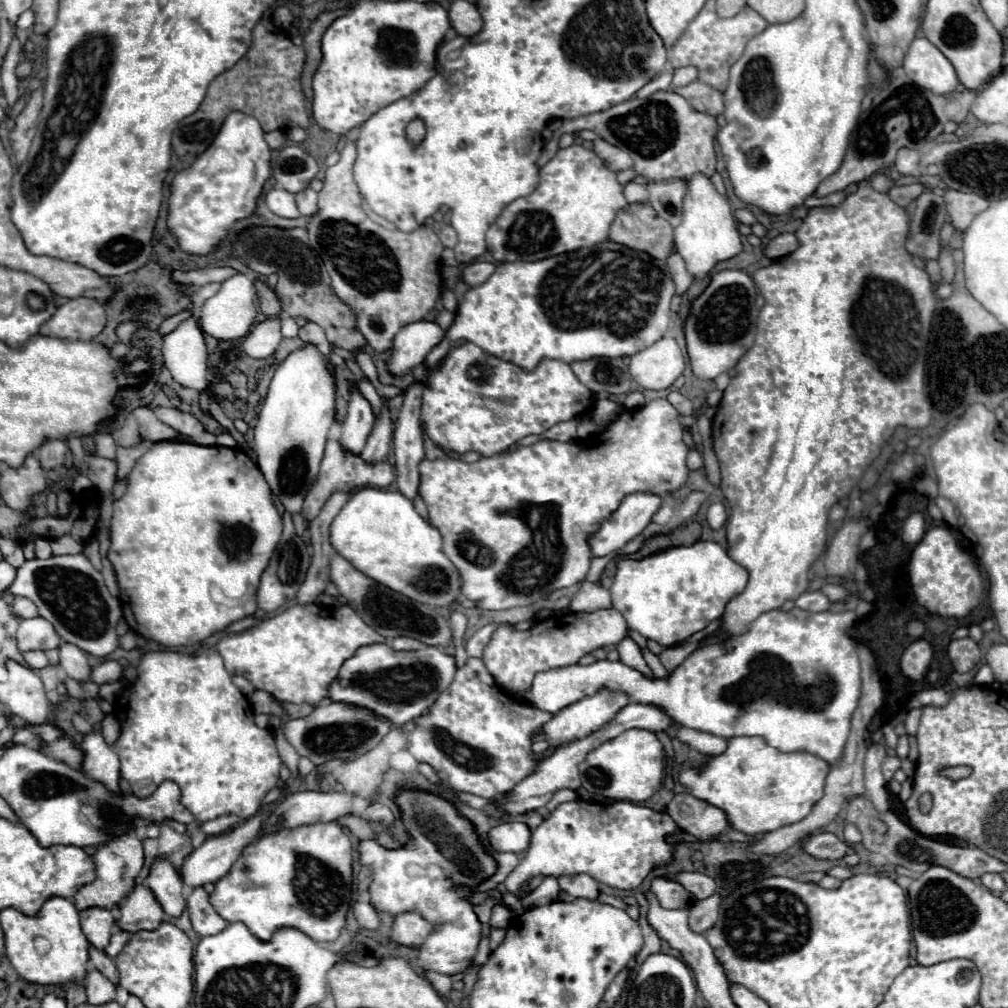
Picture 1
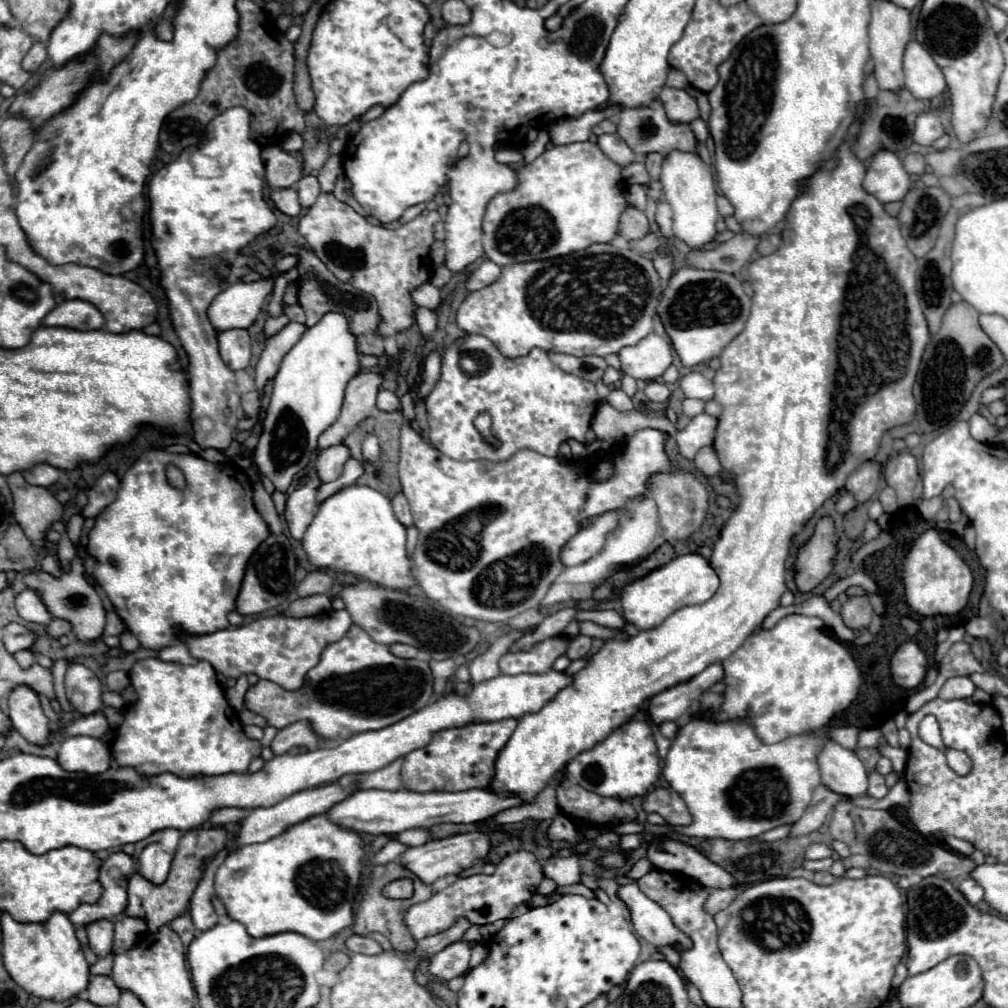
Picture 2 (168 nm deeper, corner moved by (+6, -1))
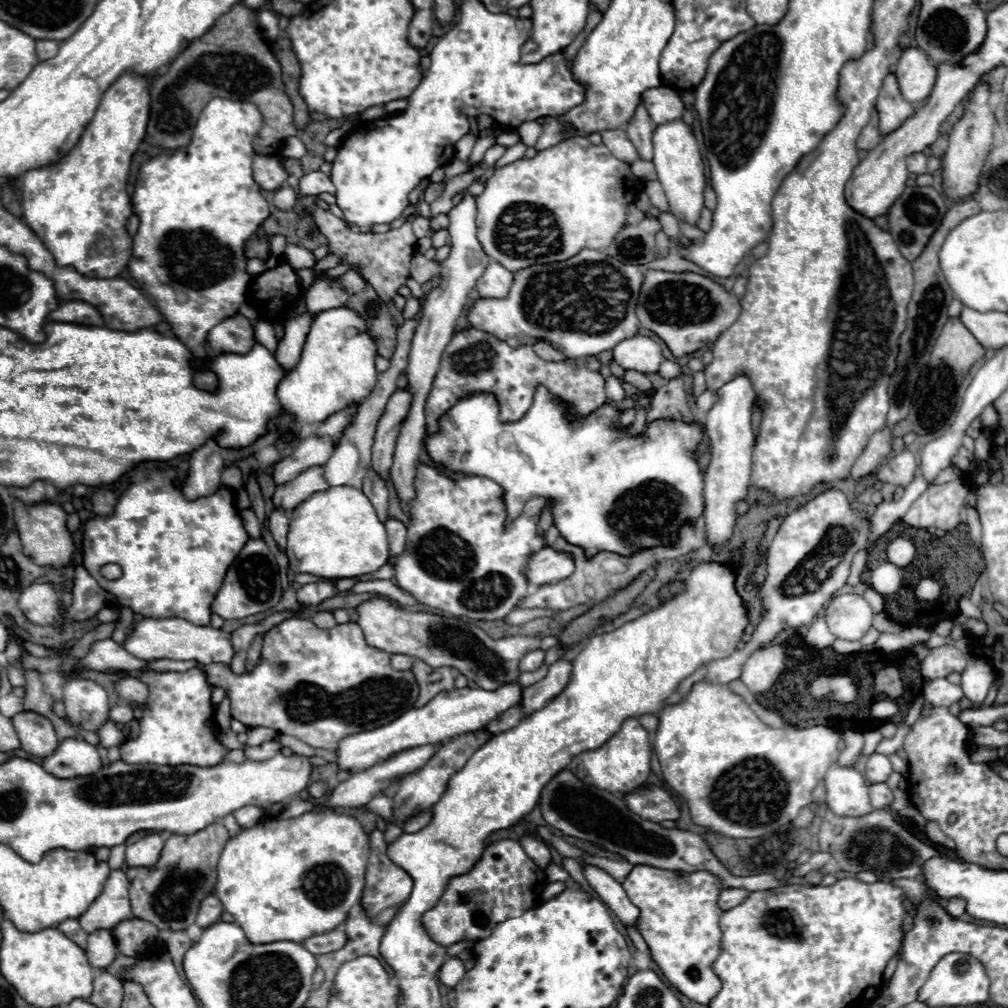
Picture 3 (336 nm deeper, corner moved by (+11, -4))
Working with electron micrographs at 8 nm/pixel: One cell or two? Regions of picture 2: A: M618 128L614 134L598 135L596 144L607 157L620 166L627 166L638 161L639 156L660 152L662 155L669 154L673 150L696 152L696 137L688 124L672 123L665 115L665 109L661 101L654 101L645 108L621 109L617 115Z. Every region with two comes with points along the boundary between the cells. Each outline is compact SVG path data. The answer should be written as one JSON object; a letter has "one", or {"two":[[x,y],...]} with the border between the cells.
{"A":{"two":[[616,133],[628,144],[639,155]]}}

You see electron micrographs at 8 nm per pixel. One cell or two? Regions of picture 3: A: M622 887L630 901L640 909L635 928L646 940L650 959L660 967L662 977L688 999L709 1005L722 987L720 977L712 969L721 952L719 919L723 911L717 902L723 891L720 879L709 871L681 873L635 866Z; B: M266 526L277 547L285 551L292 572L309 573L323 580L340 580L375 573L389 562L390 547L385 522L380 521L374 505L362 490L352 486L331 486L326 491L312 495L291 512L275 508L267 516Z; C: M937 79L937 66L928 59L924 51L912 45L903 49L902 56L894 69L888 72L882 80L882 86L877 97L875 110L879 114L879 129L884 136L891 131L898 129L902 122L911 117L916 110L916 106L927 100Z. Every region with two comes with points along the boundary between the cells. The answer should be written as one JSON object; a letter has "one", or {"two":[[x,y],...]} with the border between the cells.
{"A":"one","B":{"two":[[291,512],[288,531],[285,550]]},"C":{"two":[[893,69],[899,91],[908,101],[916,105]]}}

